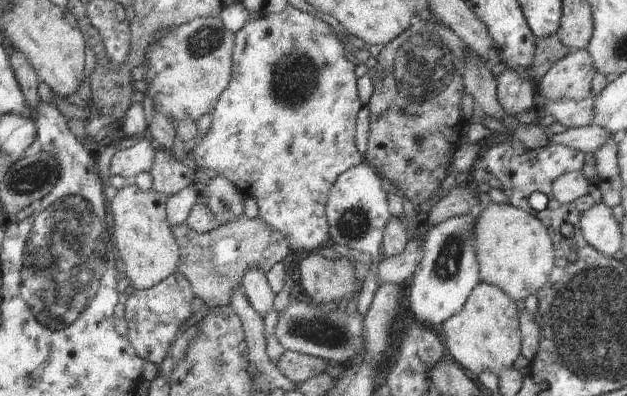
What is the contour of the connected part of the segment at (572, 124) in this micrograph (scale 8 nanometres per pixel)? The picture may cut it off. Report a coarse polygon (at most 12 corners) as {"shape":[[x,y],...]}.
{"shape":[[593,96],[548,101],[538,109],[569,129],[588,127]]}

